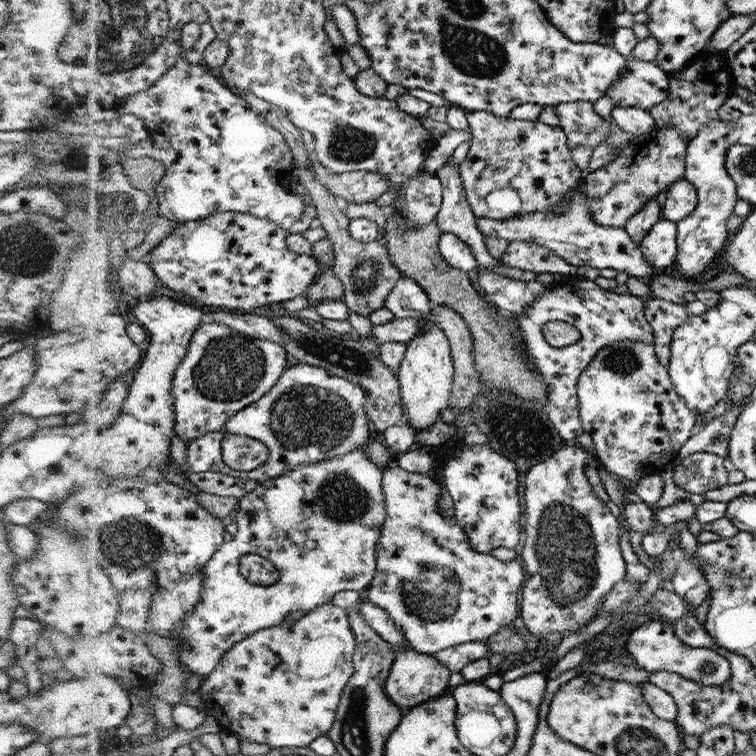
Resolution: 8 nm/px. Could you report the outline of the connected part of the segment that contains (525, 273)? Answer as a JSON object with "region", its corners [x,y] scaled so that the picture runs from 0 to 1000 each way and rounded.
{"region":[[[594,208],[586,220],[575,229],[583,238],[583,246],[587,249],[587,266],[585,276],[582,278],[579,287],[575,290],[583,307],[598,308],[602,310],[601,312],[604,315],[608,315],[608,317],[611,317],[616,325],[622,328],[622,333],[627,336],[630,344],[634,347],[635,354],[651,357],[651,360],[655,360],[659,364],[692,370],[693,373],[716,369],[717,366],[710,364],[708,360],[701,360],[700,357],[685,357],[684,354],[677,354],[676,352],[667,352],[665,347],[661,347],[661,344],[655,344],[644,333],[644,328],[640,323],[640,311],[632,304],[632,299],[630,298],[630,291],[632,291],[632,288],[627,284],[627,282],[624,282],[611,246],[607,218],[608,217],[602,218],[601,216],[597,216]]]}

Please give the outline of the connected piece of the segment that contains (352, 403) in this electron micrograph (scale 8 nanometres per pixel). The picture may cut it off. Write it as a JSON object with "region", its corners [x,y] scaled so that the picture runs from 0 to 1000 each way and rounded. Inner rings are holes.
{"region":[[[393,479],[382,485],[358,519],[307,552],[296,569],[254,582],[249,591],[249,616],[257,626],[295,624],[312,632],[349,638],[402,615],[460,602],[489,579],[487,561],[491,554],[484,549],[484,532],[480,512],[450,500],[427,484]],[[302,573],[349,583],[358,595],[354,612],[333,624],[310,622],[296,607],[295,590]]]}

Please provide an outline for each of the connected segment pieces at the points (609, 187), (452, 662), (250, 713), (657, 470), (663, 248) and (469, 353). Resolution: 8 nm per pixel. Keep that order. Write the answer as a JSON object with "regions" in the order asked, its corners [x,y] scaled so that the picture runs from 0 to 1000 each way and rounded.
{"regions":[[[[799,124],[784,135],[787,147],[802,157],[810,175],[800,188],[813,193],[816,206],[794,225],[775,230],[767,241],[767,253],[775,261],[778,280],[791,299],[825,300],[862,262],[877,261],[889,242],[907,235],[907,206],[913,185],[905,185],[890,164],[868,169],[849,179],[831,179],[812,161],[808,147],[813,142],[810,130]]],[[[642,847],[616,849],[579,861],[570,868],[577,869],[579,876],[587,878],[587,882],[593,882],[595,889],[608,890],[622,876],[644,870],[644,852]]],[[[440,796],[437,799],[427,799],[418,807],[411,807],[410,811],[402,813],[392,824],[385,825],[377,820],[368,828],[358,828],[358,831],[343,833],[339,839],[328,843],[327,847],[316,849],[316,852],[313,852],[304,864],[296,866],[295,876],[291,877],[291,882],[288,882],[288,885],[286,885],[278,896],[272,897],[263,917],[266,918],[269,929],[275,937],[278,944],[287,951],[291,959],[296,962],[300,968],[312,972],[317,981],[323,979],[333,979],[345,981],[347,984],[360,985],[361,989],[407,988],[415,980],[421,980],[421,978],[430,972],[435,972],[443,962],[444,950],[447,948],[448,930],[452,927],[454,914],[458,911],[460,902],[464,901],[464,896],[470,888],[470,852],[470,837],[464,832],[459,806],[444,802]]],[[[820,450],[798,458],[771,489],[765,522],[772,571],[784,579],[787,610],[833,639],[873,628],[884,615],[892,620],[923,553],[892,516],[862,452]]],[[[873,290],[845,323],[857,349],[870,358],[878,357],[894,344],[894,296]]],[[[587,402],[571,403],[570,414],[575,421],[577,429],[591,442],[597,454],[597,468],[601,472],[601,509],[597,516],[598,521],[593,540],[601,544],[620,540],[630,532],[630,526],[638,521],[638,500],[628,479],[627,444],[623,442],[618,429],[614,427],[612,418],[606,417],[595,405]]]]}

